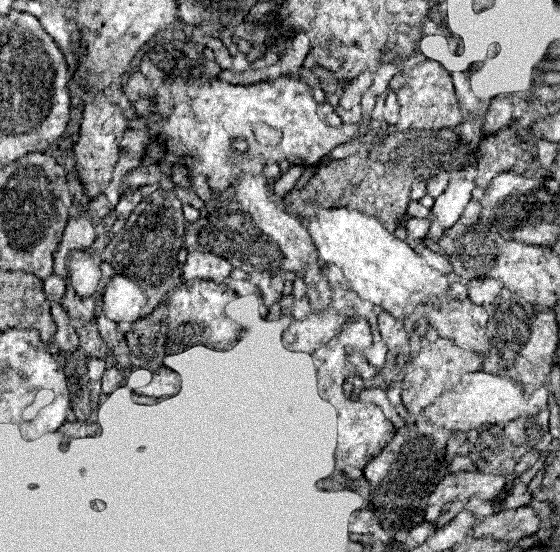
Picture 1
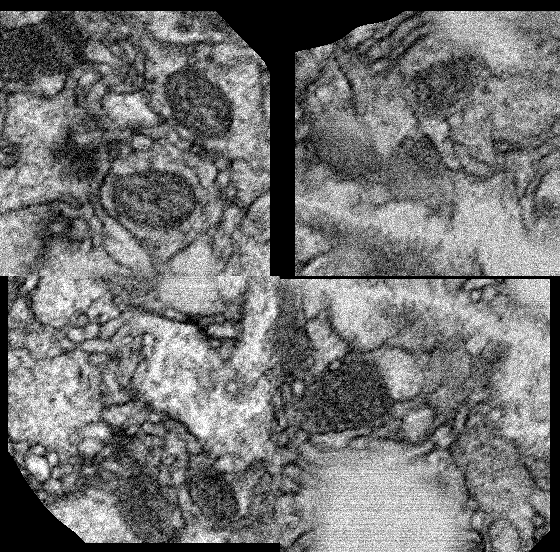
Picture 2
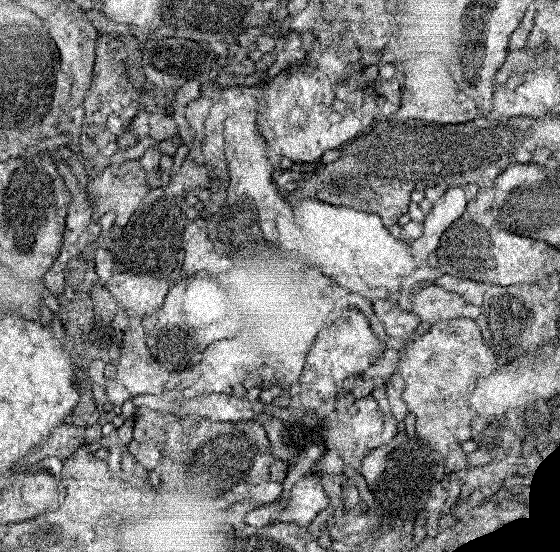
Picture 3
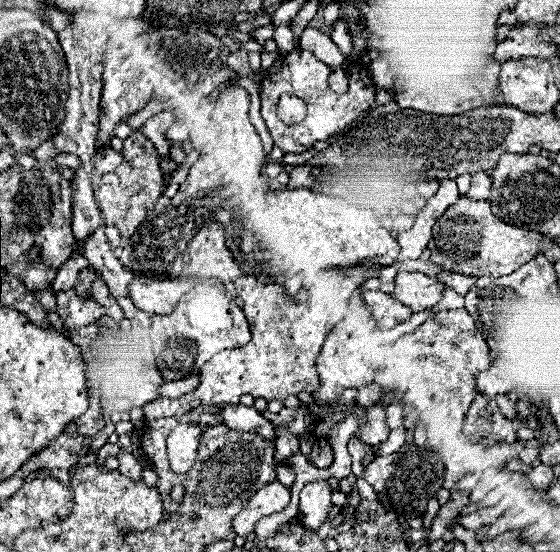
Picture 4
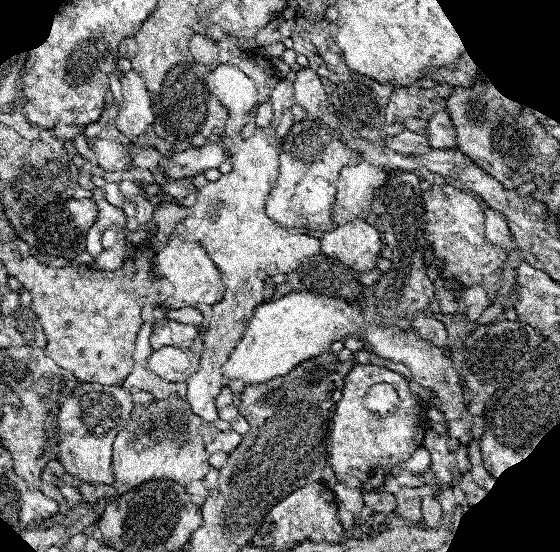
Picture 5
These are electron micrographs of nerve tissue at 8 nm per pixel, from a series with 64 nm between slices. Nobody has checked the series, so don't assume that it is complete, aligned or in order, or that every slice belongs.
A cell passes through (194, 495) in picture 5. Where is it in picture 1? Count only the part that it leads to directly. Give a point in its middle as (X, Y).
(469, 217)

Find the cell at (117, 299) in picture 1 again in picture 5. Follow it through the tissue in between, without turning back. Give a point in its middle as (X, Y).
(358, 183)

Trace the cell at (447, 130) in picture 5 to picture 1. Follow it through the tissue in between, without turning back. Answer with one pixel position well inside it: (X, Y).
(55, 288)

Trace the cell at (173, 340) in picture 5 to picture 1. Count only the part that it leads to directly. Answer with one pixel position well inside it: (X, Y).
(393, 332)

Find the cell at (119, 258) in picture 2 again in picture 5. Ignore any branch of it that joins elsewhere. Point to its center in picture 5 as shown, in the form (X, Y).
(193, 161)

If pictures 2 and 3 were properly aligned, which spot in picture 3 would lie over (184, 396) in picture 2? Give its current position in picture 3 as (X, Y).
(268, 105)

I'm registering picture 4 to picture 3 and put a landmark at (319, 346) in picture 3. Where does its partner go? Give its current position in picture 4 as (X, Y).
(327, 354)

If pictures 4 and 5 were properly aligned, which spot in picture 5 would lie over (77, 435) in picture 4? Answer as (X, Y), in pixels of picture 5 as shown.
(315, 20)

